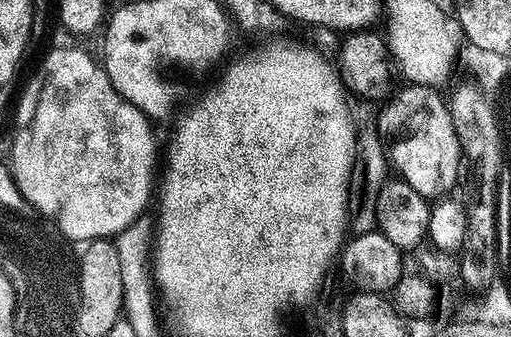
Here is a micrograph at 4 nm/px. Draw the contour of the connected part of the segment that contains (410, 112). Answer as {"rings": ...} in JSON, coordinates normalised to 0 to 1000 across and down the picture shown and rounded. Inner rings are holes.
{"rings":[[[793,249],[775,270],[767,297],[744,318],[746,350],[736,353],[740,389],[748,401],[793,398],[765,433],[765,493],[779,504],[783,525],[802,549],[820,582],[855,593],[894,540],[894,513],[906,504],[902,418],[890,392],[879,306],[863,294],[843,255]],[[777,291],[777,294],[775,294]],[[771,300],[771,303],[769,303]],[[863,576],[863,579],[861,579]]]}

